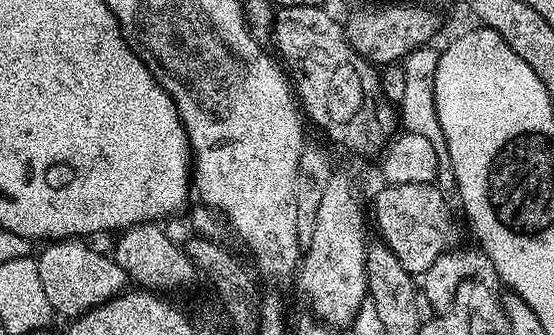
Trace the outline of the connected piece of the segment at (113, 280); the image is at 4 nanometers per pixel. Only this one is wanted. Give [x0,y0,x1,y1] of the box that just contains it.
[36,239,130,319]

